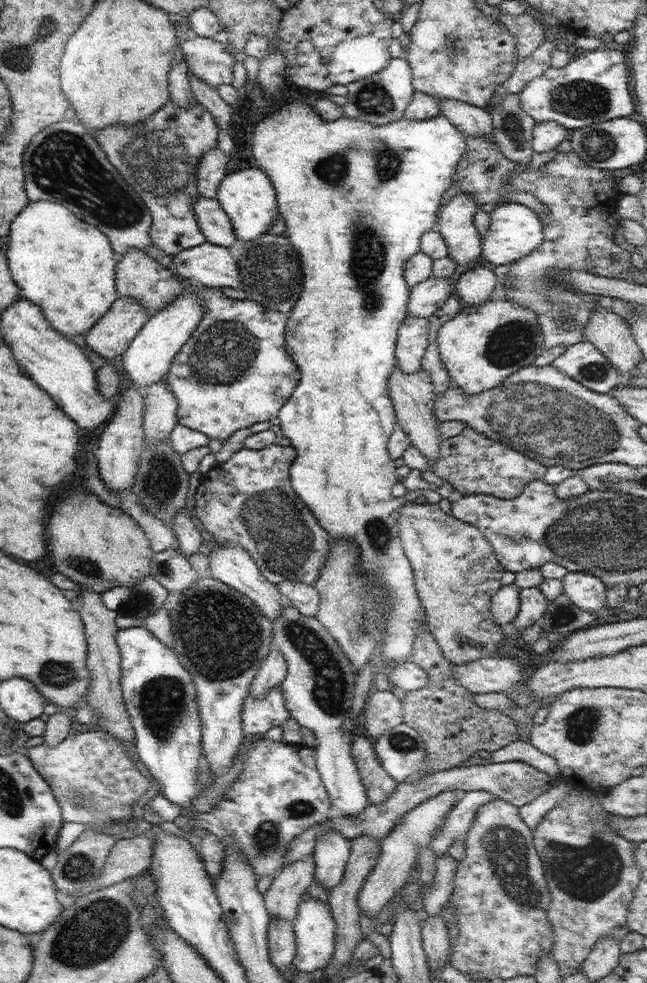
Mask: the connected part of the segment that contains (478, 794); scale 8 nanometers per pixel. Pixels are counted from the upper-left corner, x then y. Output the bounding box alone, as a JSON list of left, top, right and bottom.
[430,790,496,856]

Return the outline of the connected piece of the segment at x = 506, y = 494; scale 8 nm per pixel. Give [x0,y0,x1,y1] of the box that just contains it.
[432,426,548,500]

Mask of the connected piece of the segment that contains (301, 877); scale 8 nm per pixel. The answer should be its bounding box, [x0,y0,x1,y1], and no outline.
[263,860,315,921]

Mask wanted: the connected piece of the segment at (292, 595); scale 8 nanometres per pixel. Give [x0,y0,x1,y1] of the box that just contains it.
[277,579,319,616]

